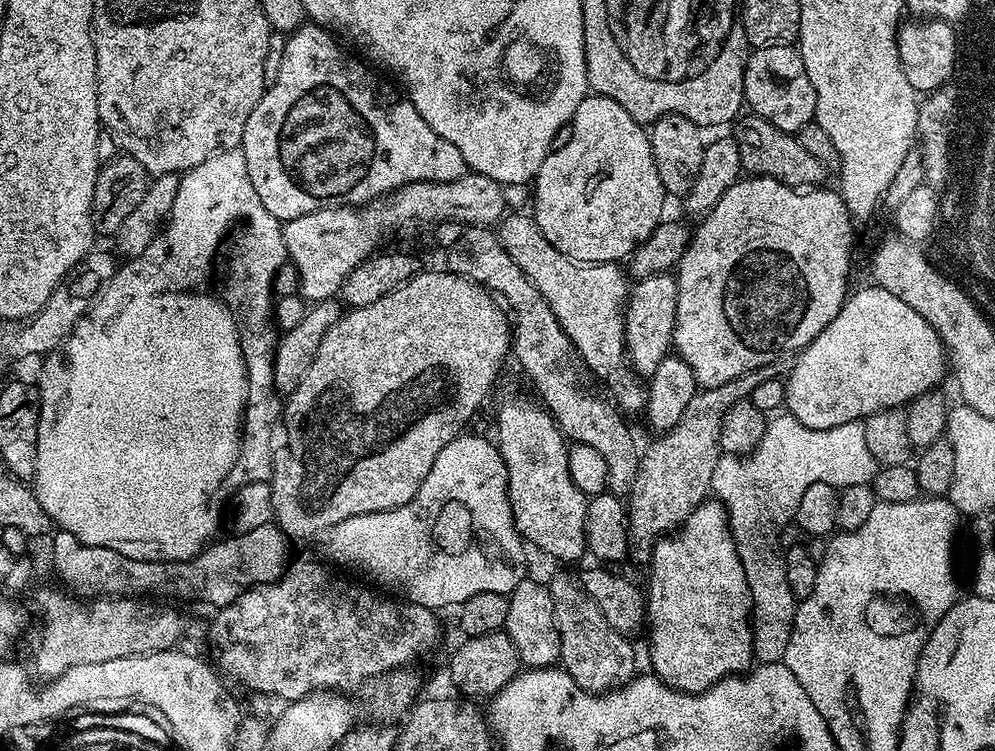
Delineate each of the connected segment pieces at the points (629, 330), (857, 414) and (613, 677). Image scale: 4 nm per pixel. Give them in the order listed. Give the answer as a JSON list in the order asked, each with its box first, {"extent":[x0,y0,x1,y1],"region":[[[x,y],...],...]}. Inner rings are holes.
[{"extent":[624,272,678,378],"region":[[[663,272],[635,281],[631,285],[628,303],[624,309],[624,347],[637,376],[651,378],[654,370],[658,370],[658,362],[662,362],[670,354],[677,306],[678,286],[675,275]]]},{"extent":[784,286,946,430],"region":[[[879,286],[871,287],[860,288],[857,292],[855,289],[849,295],[848,299],[844,301],[843,306],[838,310],[834,322],[830,322],[830,326],[823,328],[799,353],[797,365],[786,379],[784,404],[786,405],[787,415],[794,417],[798,422],[802,422],[802,426],[806,426],[810,430],[830,430],[834,426],[855,424],[863,421],[865,416],[873,416],[875,412],[907,405],[908,401],[912,400],[915,396],[921,396],[924,392],[935,389],[939,385],[936,383],[944,376],[944,366],[946,370],[946,349],[943,340],[941,340],[936,332],[936,327],[928,322],[926,318],[922,318],[922,314],[918,314],[918,310],[906,306],[906,302],[902,302],[902,298],[890,294],[890,290]]]},{"extent":[550,576,637,694],"region":[[[568,576],[554,577],[550,580],[550,587],[554,598],[556,629],[560,635],[559,663],[570,674],[570,678],[574,678],[578,687],[600,694],[609,686],[626,684],[637,675],[636,652],[631,644],[633,641],[614,630],[614,626],[602,618],[602,610],[598,610],[590,597],[585,596],[583,587],[577,581],[575,584]],[[579,608],[584,608],[581,616]]]}]

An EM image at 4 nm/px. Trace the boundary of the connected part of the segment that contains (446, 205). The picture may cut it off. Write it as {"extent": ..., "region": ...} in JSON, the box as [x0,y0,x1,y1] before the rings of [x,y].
{"extent":[283,170,505,302],"region":[[[468,170],[462,178],[447,182],[416,180],[413,184],[397,188],[383,198],[377,198],[363,206],[322,206],[310,214],[302,214],[283,225],[284,250],[290,264],[296,267],[296,272],[300,275],[300,296],[308,302],[319,302],[333,299],[343,289],[349,274],[379,249],[376,247],[380,240],[394,235],[395,232],[412,232],[423,224],[432,226],[442,220],[462,222],[465,226],[496,226],[505,215],[504,185],[494,178],[486,178]]]}

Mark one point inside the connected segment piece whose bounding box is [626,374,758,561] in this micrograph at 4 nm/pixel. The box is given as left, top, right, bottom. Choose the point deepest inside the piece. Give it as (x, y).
(675, 475)

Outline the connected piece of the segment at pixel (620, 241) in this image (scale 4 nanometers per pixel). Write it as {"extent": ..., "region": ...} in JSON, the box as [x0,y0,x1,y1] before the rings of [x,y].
{"extent":[530,94,666,264],"region":[[[589,94],[572,115],[567,136],[568,141],[564,145],[561,143],[553,147],[534,177],[534,195],[530,200],[530,208],[538,222],[538,230],[546,234],[546,242],[550,242],[550,246],[562,250],[562,254],[578,262],[614,264],[627,261],[632,251],[644,242],[666,216],[666,193],[662,178],[658,178],[658,170],[654,166],[649,133],[638,121],[630,118],[630,114],[626,114],[618,102],[605,96]]]}

